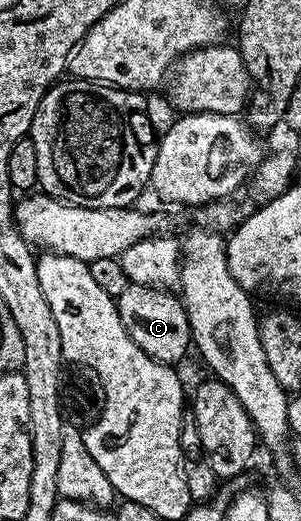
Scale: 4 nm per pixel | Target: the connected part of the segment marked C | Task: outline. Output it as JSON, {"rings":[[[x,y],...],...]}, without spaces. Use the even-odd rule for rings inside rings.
{"rings":[[[131,283],[124,295],[117,297],[116,304],[120,323],[124,323],[124,331],[128,331],[132,343],[136,343],[144,355],[156,359],[161,365],[174,367],[186,352],[191,352],[188,315],[181,300],[171,290]]]}

